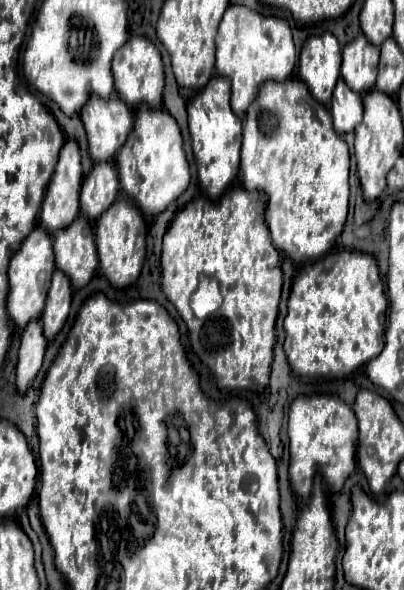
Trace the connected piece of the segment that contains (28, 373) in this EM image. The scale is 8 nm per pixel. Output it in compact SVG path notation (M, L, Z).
M40 320L28 322L28 326L22 332L22 344L18 352L18 390L20 392L24 392L32 384L34 376L38 374L44 360L46 344L48 340L44 338L44 328Z

